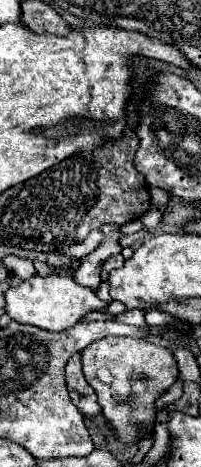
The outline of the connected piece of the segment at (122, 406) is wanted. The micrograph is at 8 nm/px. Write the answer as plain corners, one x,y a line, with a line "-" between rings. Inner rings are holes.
105,337
81,351
83,373
99,397
105,419
113,425
121,443
139,443
155,425
155,401
161,389
169,389
179,375
173,353
165,347
131,337
-
145,375
147,379
141,379

